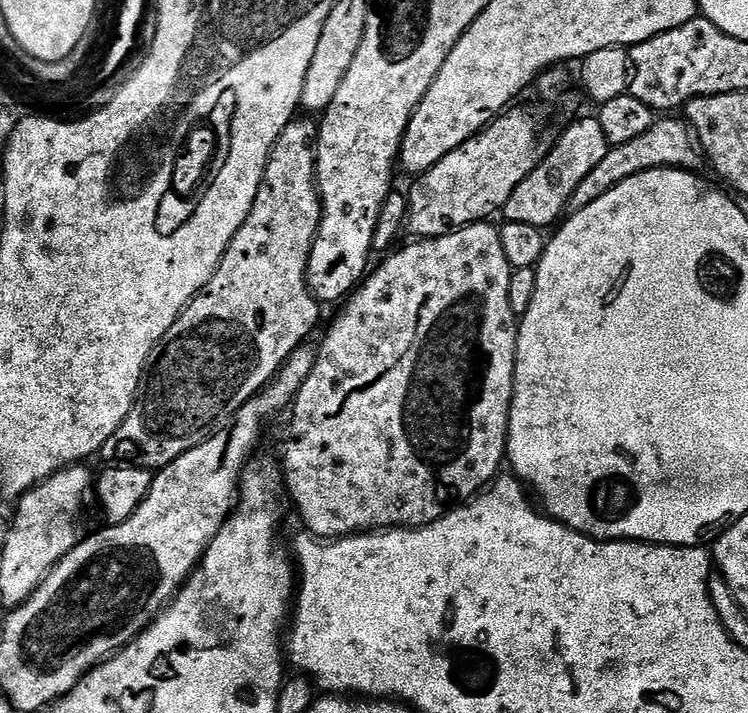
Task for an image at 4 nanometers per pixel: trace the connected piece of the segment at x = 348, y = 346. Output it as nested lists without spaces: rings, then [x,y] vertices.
[[[492,222],[466,224],[463,228],[449,231],[447,236],[435,236],[432,240],[417,239],[412,243],[416,244],[398,249],[365,275],[354,295],[343,305],[344,313],[333,322],[324,341],[318,344],[314,370],[310,370],[310,378],[306,378],[291,405],[292,437],[282,459],[282,480],[291,503],[292,500],[296,503],[308,527],[305,529],[313,536],[339,540],[341,536],[355,536],[385,528],[422,528],[442,519],[447,512],[487,488],[501,471],[500,463],[505,463],[516,373],[518,317],[510,310],[513,267],[506,258],[506,250],[502,250],[500,228]]]

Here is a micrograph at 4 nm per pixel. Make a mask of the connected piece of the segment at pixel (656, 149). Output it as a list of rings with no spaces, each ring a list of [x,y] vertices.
[[[672,118],[657,119],[652,128],[646,130],[646,134],[638,134],[638,138],[634,138],[634,142],[609,147],[605,151],[602,162],[598,162],[598,166],[594,166],[594,170],[590,170],[590,174],[586,174],[586,178],[582,178],[582,182],[578,182],[575,190],[568,195],[567,211],[573,213],[578,210],[586,210],[586,206],[590,206],[590,202],[602,198],[602,194],[606,194],[615,184],[620,184],[626,178],[634,178],[634,174],[642,174],[646,170],[655,168],[699,169],[700,160],[702,164],[702,156],[694,143],[693,133],[687,123],[683,119],[668,119]]]

